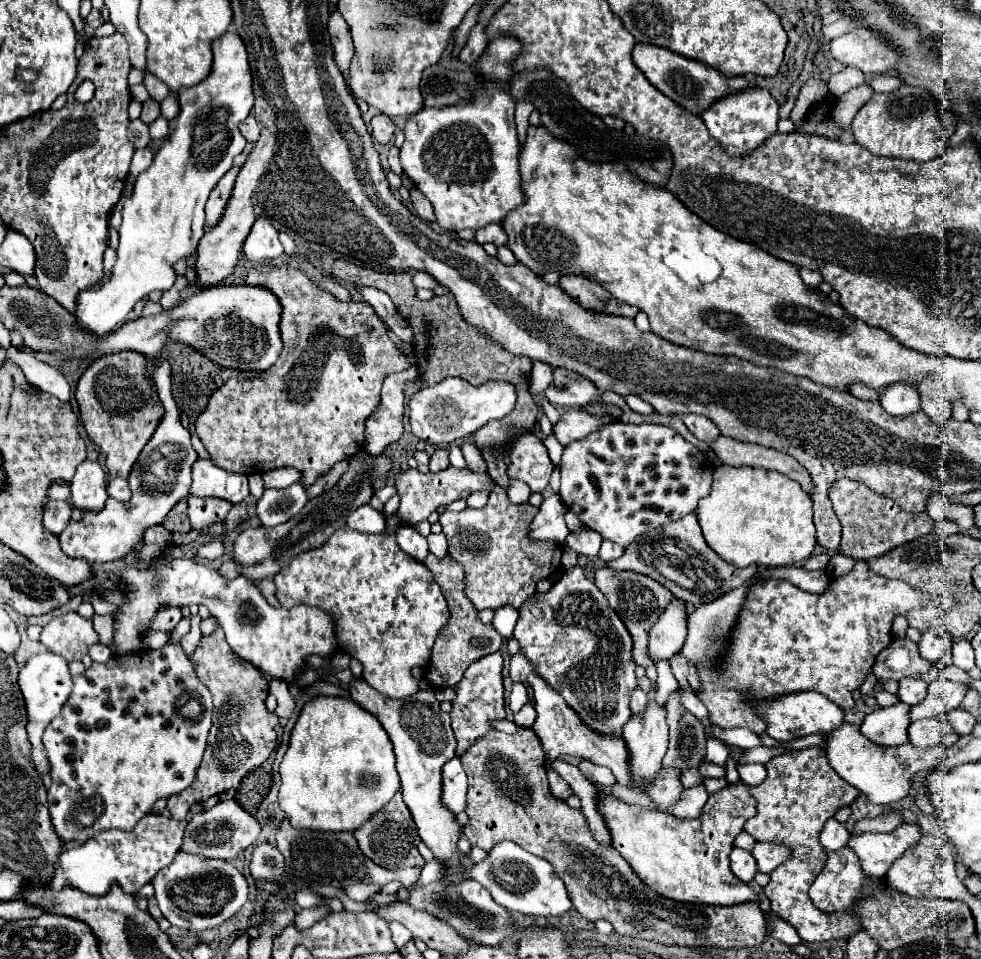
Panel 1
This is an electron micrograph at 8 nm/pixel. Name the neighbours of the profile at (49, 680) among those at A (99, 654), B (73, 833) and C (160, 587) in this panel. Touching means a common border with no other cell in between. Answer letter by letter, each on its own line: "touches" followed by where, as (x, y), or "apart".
A: apart
B: touches (50, 721)
C: apart

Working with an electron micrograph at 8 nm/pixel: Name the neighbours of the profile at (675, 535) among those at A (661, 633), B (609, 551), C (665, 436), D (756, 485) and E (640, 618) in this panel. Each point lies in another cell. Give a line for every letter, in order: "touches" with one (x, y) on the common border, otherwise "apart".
A: touches (683, 601)
B: touches (617, 558)
C: touches (658, 527)
D: touches (715, 551)
E: touches (645, 575)

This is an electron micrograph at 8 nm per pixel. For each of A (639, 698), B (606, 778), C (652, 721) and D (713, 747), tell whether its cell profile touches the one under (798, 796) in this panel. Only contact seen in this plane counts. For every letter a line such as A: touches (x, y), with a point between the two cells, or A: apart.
A: apart
B: apart
C: apart
D: apart

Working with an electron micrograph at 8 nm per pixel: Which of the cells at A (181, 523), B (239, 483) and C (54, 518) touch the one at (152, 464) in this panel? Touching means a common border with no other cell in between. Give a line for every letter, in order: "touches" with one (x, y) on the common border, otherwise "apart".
A: touches (171, 509)
B: touches (191, 476)
C: touches (65, 527)

